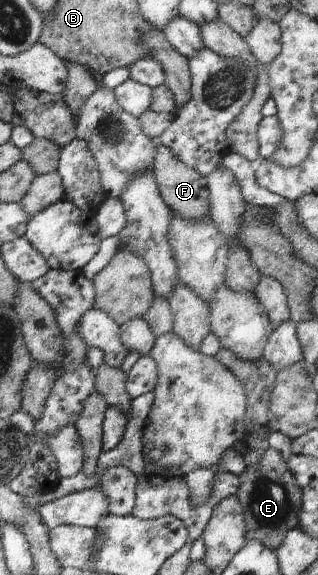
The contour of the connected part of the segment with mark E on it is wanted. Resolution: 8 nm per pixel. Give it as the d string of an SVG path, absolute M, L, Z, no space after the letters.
M269 447L254 465L246 466L240 474L242 484L236 496L242 504L245 517L246 541L258 540L266 548L278 549L288 530L298 526L301 491L288 470L280 452Z

